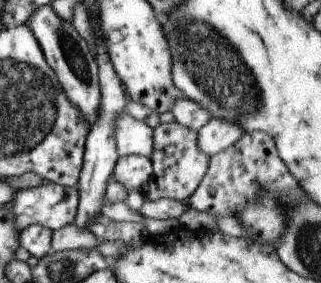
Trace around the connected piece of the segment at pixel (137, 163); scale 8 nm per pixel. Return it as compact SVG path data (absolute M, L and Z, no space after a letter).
M129 155L118 158L112 175L126 191L144 192L152 173L153 164L150 156Z

